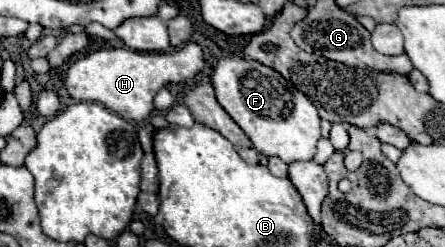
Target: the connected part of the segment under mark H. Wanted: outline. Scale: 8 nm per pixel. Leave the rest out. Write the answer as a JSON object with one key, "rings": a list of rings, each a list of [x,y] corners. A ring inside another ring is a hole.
{"rings":[[[187,42],[177,52],[137,52],[131,48],[105,48],[75,60],[65,78],[69,96],[85,102],[99,102],[105,108],[153,108],[155,94],[169,86],[195,78],[205,68],[203,48]]]}

